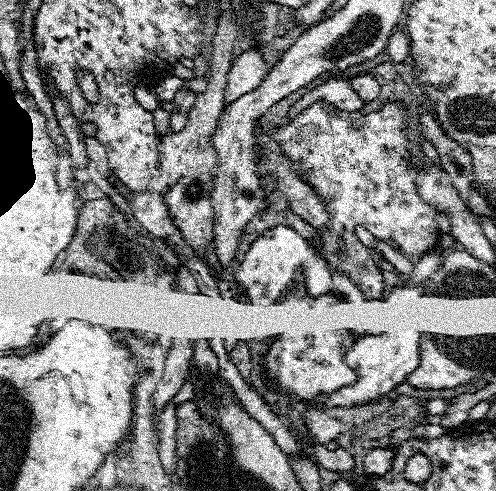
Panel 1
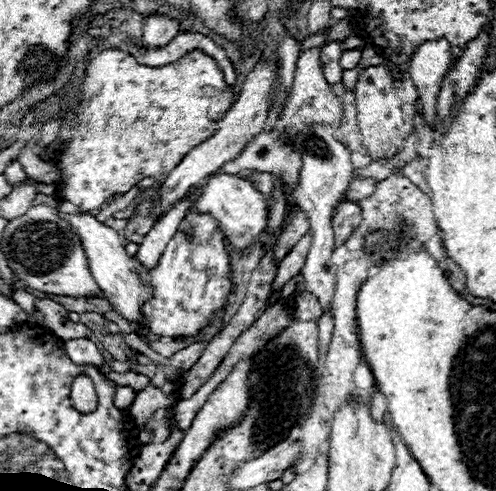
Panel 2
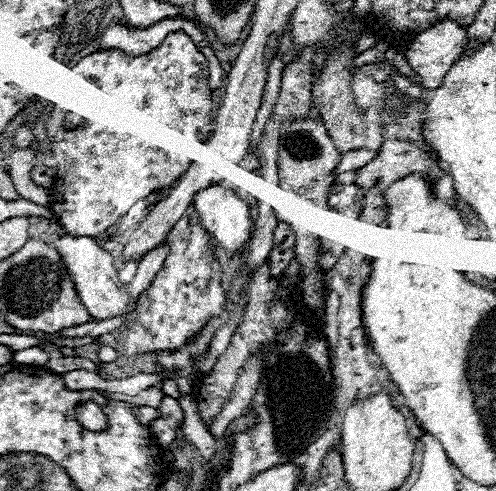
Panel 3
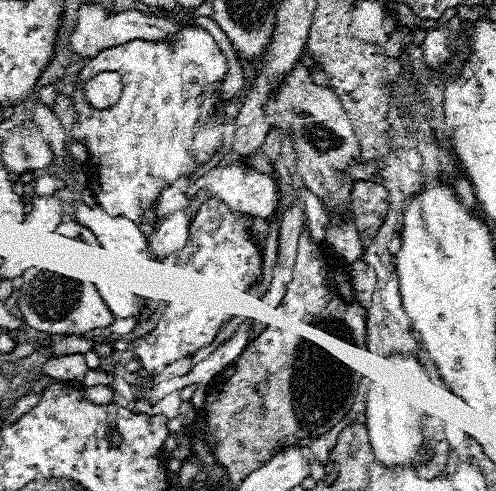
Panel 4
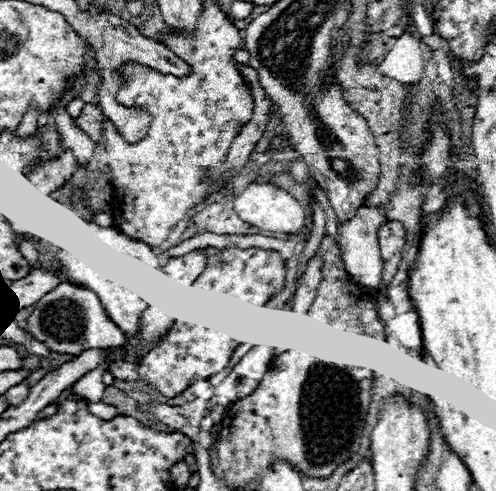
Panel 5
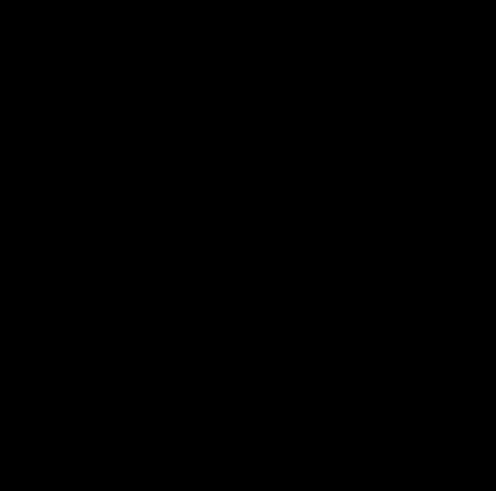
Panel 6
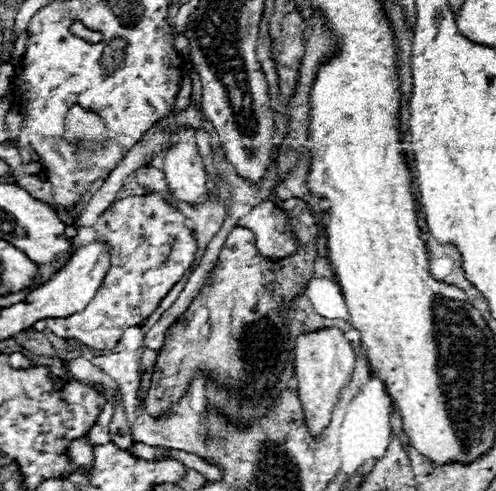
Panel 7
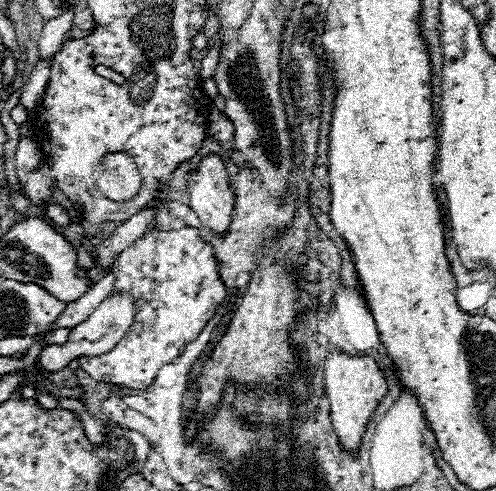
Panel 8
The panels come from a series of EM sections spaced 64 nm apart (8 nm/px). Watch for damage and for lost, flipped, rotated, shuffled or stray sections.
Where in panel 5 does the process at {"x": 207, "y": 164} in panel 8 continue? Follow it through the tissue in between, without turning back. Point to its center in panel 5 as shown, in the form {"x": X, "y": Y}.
{"x": 268, "y": 207}

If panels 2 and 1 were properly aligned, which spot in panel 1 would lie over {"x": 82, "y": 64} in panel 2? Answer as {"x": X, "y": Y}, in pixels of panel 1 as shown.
{"x": 431, "y": 114}

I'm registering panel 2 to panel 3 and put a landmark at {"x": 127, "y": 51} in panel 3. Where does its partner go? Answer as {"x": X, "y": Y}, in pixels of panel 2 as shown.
{"x": 136, "y": 56}

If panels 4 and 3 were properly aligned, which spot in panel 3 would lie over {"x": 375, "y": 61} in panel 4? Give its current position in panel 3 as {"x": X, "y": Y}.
{"x": 355, "y": 66}

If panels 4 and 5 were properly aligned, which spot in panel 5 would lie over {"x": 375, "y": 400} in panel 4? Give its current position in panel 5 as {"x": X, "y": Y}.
{"x": 384, "y": 450}

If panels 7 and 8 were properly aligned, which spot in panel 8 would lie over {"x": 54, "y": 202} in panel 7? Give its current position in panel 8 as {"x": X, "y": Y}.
{"x": 85, "y": 243}

